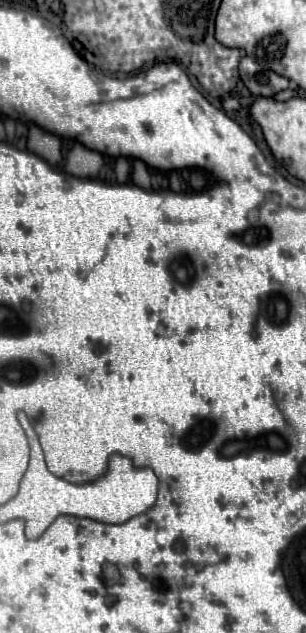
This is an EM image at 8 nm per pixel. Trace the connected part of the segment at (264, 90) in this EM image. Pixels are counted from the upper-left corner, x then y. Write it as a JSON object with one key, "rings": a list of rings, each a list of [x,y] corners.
{"rings":[[[243,56],[241,64],[239,64],[239,74],[243,84],[249,88],[249,92],[253,96],[273,96],[275,92],[281,92],[287,88],[289,80],[271,72],[271,70],[263,70],[253,58]]]}

